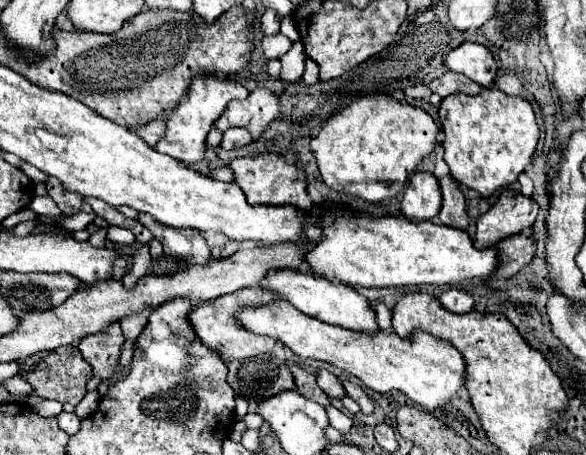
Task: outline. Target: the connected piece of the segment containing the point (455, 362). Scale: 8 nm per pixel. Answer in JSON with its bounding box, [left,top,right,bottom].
[237,300,467,414]

